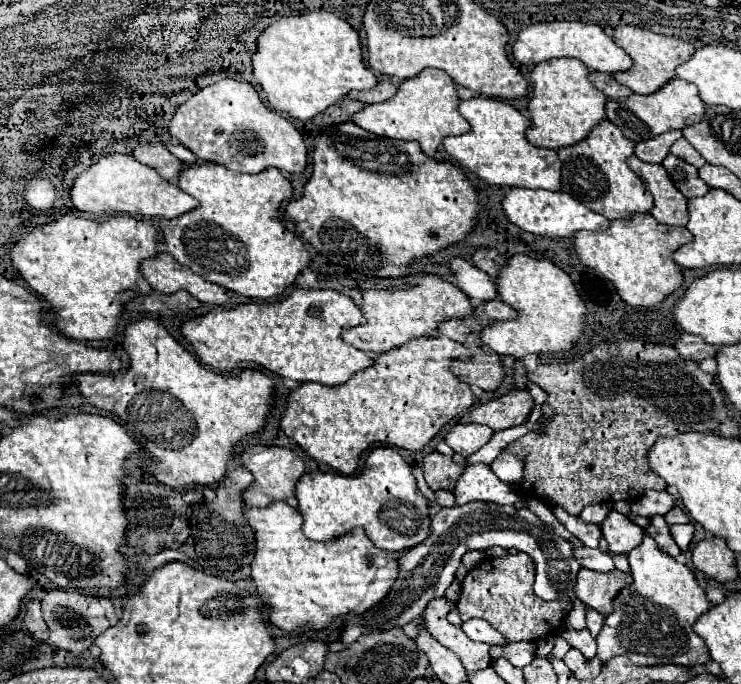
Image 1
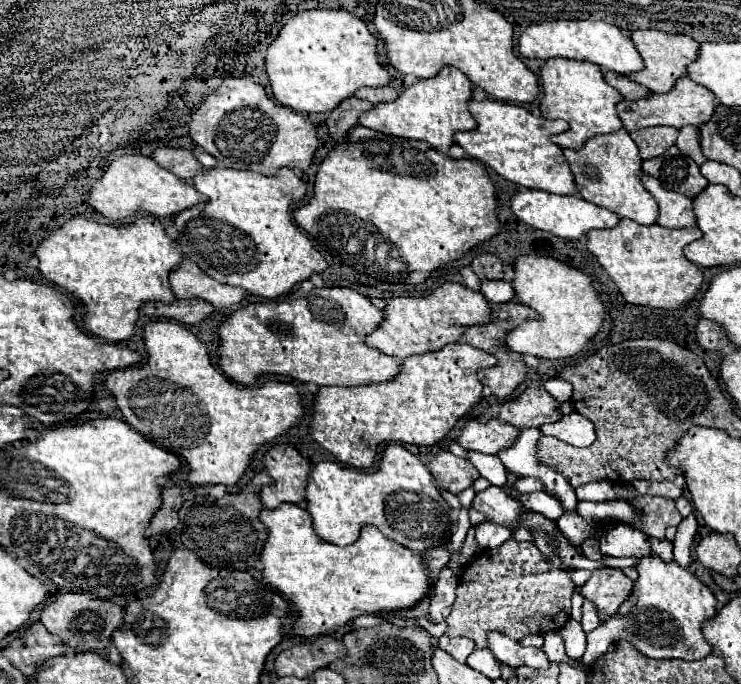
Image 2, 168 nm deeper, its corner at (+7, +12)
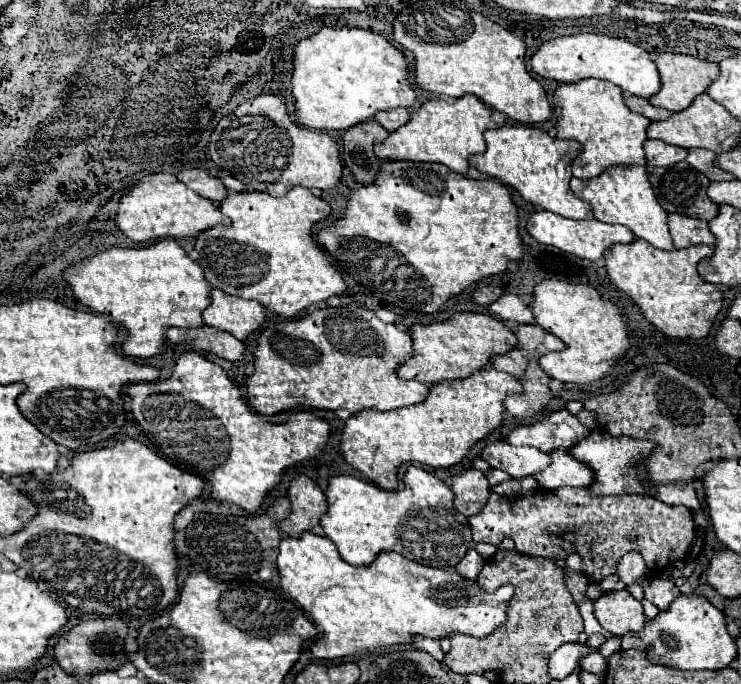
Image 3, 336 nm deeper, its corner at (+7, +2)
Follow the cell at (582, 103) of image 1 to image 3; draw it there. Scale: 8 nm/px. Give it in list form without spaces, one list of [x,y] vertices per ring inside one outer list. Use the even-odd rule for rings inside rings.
[[[588,78],[576,84],[558,84],[552,102],[558,136],[582,144],[582,154],[572,164],[576,178],[600,176],[610,166],[646,166],[644,142],[648,140],[646,130],[652,122],[632,112],[624,104],[624,92],[612,86],[612,82]]]

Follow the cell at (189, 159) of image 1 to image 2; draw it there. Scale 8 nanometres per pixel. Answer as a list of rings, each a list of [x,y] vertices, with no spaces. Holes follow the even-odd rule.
[[[194,146],[192,148],[192,154],[198,158],[198,162],[204,166],[204,168],[214,168],[218,162],[208,154],[208,152],[204,152],[202,148],[198,148],[198,146]]]

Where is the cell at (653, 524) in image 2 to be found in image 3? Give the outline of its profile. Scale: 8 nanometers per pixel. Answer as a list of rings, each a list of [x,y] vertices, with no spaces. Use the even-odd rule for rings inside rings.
[[[590,486],[582,488],[556,488],[552,490],[540,490],[534,492],[532,496],[500,496],[492,494],[488,504],[478,516],[470,518],[474,542],[488,542],[488,544],[500,544],[506,536],[514,540],[516,552],[524,556],[544,556],[544,558],[562,558],[566,560],[570,554],[578,554],[582,558],[582,574],[590,582],[600,582],[610,574],[616,574],[616,566],[620,558],[636,550],[642,554],[648,574],[650,576],[660,576],[666,568],[674,566],[674,562],[684,560],[688,556],[690,544],[696,538],[696,526],[692,512],[686,506],[668,506],[660,502],[658,498],[652,498],[648,494],[618,494],[618,496],[594,496],[590,494]],[[628,532],[636,532],[638,540],[630,542],[626,540]]]

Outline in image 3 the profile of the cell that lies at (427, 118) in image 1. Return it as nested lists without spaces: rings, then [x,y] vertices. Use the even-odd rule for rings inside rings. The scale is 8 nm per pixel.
[[[462,96],[454,102],[446,98],[436,98],[420,106],[416,114],[410,116],[410,122],[400,130],[392,132],[386,142],[376,144],[374,152],[378,160],[410,160],[410,162],[436,162],[448,166],[452,172],[468,174],[468,158],[472,154],[482,154],[486,150],[484,132],[490,128],[498,128],[492,122],[492,110],[482,104],[476,96]]]

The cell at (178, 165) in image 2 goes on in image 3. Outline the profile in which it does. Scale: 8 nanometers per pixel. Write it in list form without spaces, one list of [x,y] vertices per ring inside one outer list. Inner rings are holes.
[[[190,168],[178,174],[178,180],[184,182],[188,188],[196,190],[200,196],[212,200],[214,204],[220,204],[230,192],[226,190],[226,186],[222,184],[220,178],[208,174],[206,170],[198,170],[198,168]]]

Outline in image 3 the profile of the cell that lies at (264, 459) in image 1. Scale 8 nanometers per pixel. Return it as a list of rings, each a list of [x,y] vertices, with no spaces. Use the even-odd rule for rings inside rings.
[[[296,476],[288,488],[292,514],[280,522],[280,530],[286,536],[300,538],[300,534],[314,530],[320,518],[326,514],[326,494],[306,476]]]

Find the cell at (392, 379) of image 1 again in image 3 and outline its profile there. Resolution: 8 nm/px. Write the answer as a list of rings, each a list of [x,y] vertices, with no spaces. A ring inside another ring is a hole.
[[[488,368],[472,374],[470,378],[456,380],[456,382],[440,382],[432,386],[428,398],[418,406],[398,408],[390,412],[378,412],[378,410],[362,410],[360,414],[346,420],[344,432],[342,432],[342,454],[350,466],[360,470],[366,478],[376,482],[384,490],[396,490],[398,488],[398,472],[406,464],[422,464],[430,468],[450,468],[454,464],[460,464],[470,448],[486,438],[492,430],[500,428],[504,422],[504,400],[512,394],[522,394],[522,384],[512,378],[506,372]]]

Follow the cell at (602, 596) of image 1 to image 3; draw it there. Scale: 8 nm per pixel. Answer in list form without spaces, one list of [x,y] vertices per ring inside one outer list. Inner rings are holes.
[[[628,590],[604,594],[600,600],[596,600],[594,616],[604,630],[618,638],[622,638],[628,632],[640,632],[640,628],[644,628],[646,622],[642,604],[636,598],[632,598]]]

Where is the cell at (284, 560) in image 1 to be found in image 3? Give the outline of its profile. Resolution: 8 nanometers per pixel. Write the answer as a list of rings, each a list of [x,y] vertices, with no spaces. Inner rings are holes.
[[[312,532],[300,538],[284,538],[278,554],[280,586],[288,592],[320,630],[320,640],[316,640],[310,652],[320,660],[338,660],[344,656],[364,656],[388,646],[410,644],[416,634],[426,638],[448,638],[452,634],[466,634],[474,638],[486,638],[492,630],[498,630],[506,622],[506,608],[514,596],[514,586],[506,584],[494,592],[478,586],[476,580],[460,576],[456,570],[438,570],[424,564],[416,564],[396,552],[382,552],[370,566],[350,566],[340,558],[336,546],[322,536]]]

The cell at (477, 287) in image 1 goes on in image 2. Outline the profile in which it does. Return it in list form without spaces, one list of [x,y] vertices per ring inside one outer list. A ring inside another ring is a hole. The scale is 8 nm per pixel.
[[[482,280],[480,282],[480,292],[490,304],[500,304],[500,302],[510,302],[514,300],[514,290],[508,280]]]

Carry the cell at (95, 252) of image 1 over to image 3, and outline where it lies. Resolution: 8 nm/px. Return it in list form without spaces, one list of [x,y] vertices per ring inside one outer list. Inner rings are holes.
[[[164,240],[156,242],[148,248],[112,248],[98,256],[92,256],[84,262],[74,264],[64,278],[72,284],[76,298],[96,310],[98,314],[104,314],[108,320],[112,320],[118,326],[124,326],[128,330],[128,340],[124,342],[122,350],[126,356],[134,358],[152,358],[156,354],[164,352],[166,344],[166,330],[172,326],[178,328],[200,328],[204,326],[202,310],[210,306],[210,284],[204,278],[204,270],[188,258],[188,254],[174,242]]]

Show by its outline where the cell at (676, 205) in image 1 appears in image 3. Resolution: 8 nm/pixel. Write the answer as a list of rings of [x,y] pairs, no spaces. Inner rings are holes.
[[[668,214],[668,226],[676,248],[688,248],[694,244],[714,246],[716,238],[708,228],[708,222],[698,218],[688,218],[682,214]]]

